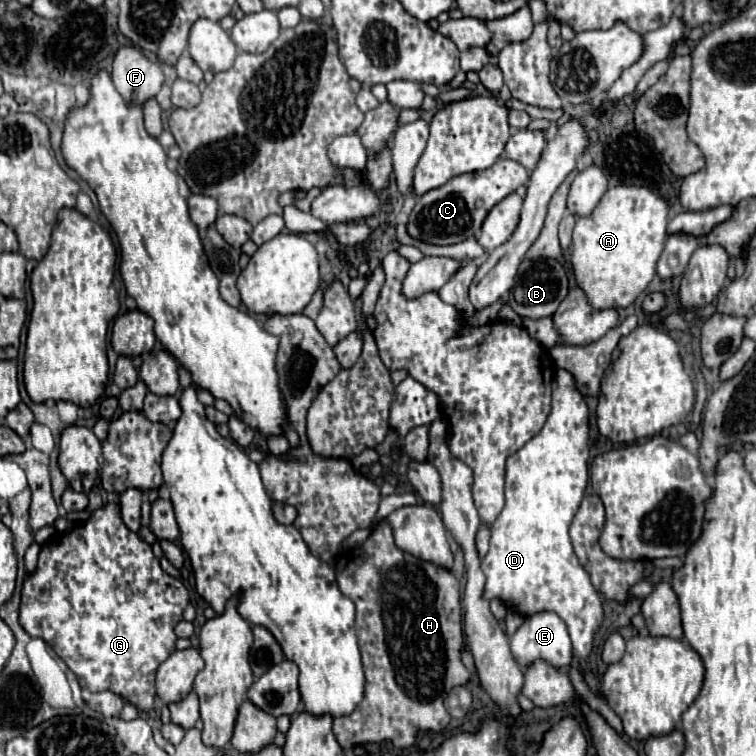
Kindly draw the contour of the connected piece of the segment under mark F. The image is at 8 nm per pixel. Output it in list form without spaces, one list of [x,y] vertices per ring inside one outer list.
[[[123,47],[115,55],[111,79],[125,103],[145,105],[159,93],[163,85],[163,71],[139,49]]]

